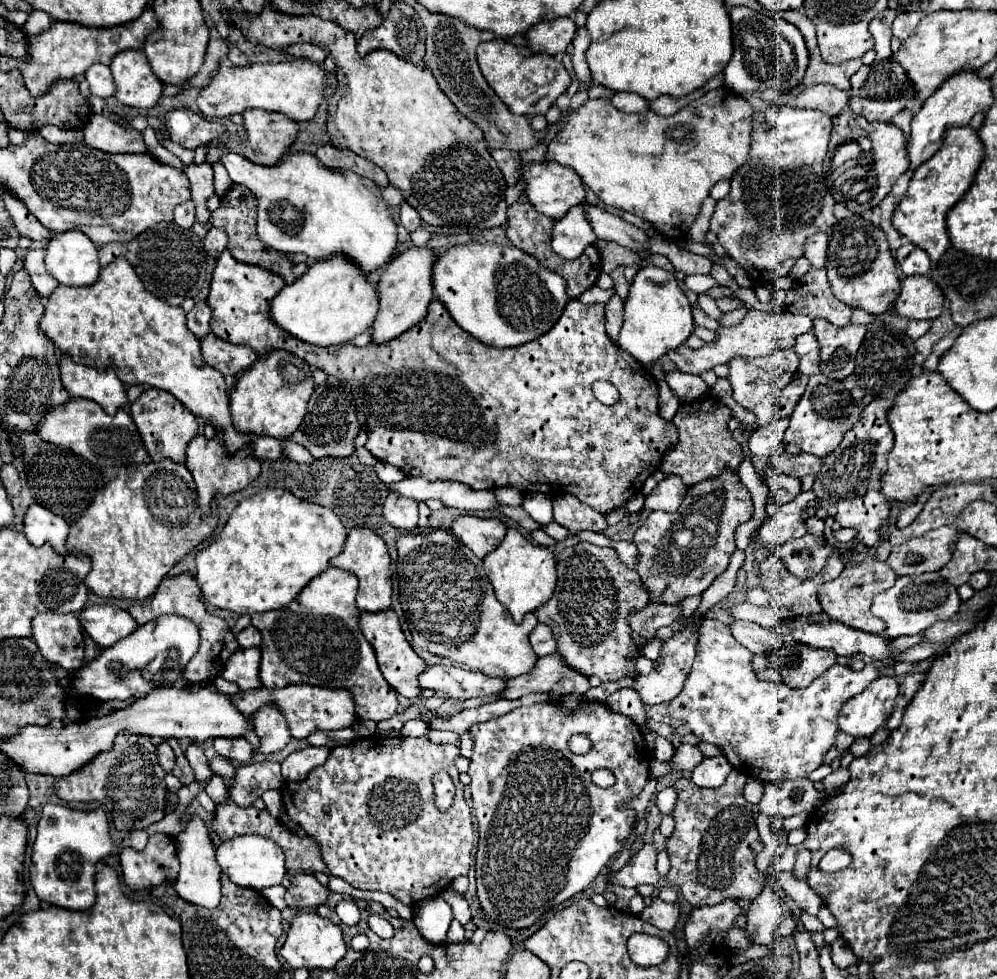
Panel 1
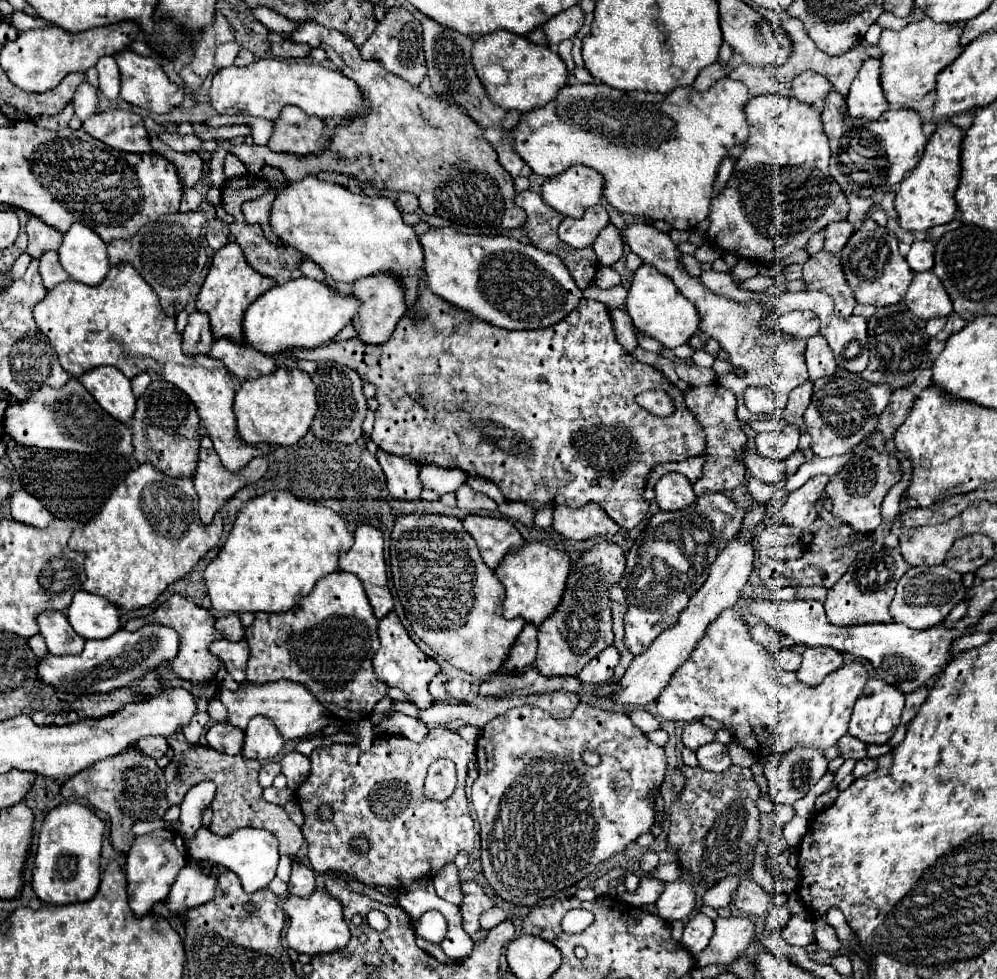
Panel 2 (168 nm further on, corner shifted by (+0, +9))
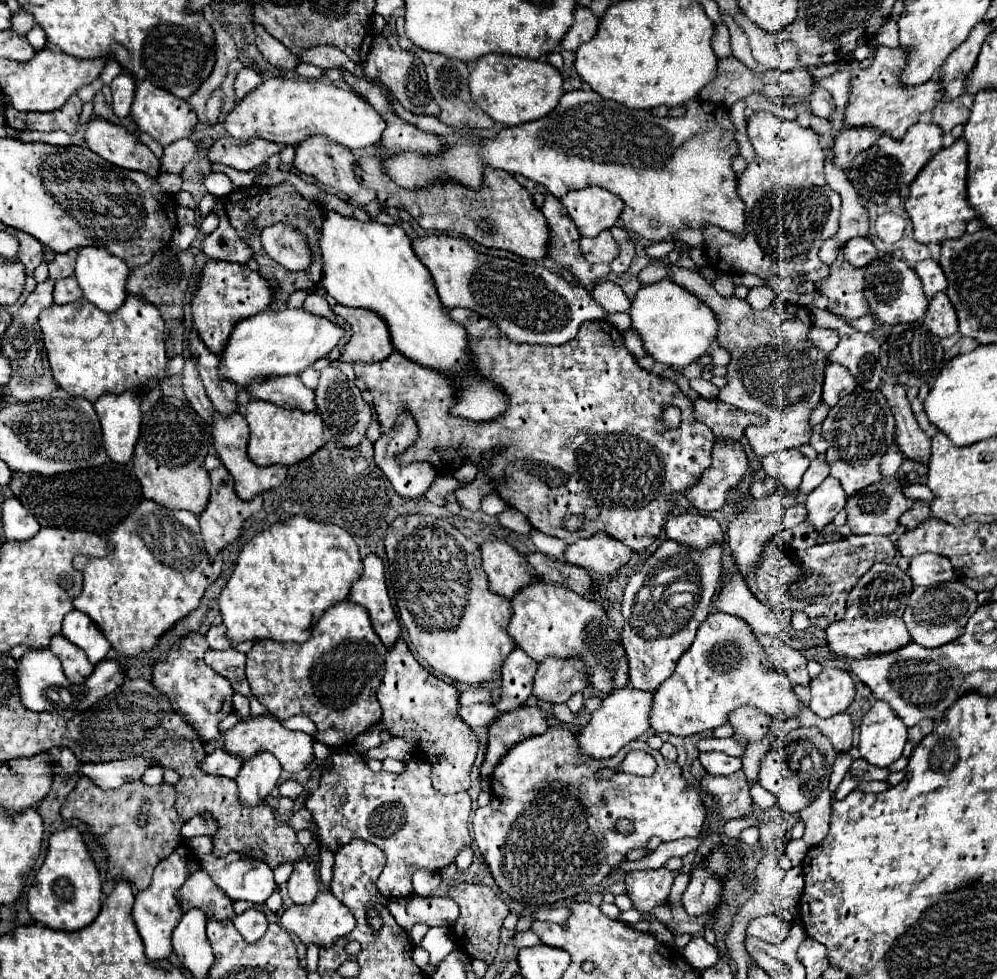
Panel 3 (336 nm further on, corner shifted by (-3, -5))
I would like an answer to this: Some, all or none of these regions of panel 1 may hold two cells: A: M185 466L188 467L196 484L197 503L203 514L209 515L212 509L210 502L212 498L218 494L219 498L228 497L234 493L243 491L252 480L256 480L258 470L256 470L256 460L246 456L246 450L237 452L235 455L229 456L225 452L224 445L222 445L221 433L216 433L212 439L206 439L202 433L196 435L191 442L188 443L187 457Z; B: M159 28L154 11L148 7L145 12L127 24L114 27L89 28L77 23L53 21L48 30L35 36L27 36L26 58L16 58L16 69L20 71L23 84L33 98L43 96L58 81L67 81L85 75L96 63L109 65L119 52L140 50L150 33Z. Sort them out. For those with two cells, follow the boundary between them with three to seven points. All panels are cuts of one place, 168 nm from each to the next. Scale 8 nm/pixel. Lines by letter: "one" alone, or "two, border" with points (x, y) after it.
A: one
B: one

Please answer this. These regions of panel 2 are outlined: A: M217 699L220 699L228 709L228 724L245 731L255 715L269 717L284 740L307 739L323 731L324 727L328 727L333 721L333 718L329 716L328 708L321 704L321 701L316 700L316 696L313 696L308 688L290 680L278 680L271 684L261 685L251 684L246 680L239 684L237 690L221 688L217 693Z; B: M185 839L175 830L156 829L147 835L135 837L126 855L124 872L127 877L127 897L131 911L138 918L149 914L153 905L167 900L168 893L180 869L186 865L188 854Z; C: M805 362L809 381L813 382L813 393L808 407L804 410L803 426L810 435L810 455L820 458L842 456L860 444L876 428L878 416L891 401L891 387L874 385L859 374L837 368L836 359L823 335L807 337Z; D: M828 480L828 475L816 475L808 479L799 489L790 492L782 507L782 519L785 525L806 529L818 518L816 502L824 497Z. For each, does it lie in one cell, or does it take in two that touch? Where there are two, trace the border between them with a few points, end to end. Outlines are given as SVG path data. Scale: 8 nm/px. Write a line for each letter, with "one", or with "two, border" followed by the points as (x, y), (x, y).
A: one
B: one
C: two, border (837, 368), (831, 375), (823, 376), (813, 382)
D: one

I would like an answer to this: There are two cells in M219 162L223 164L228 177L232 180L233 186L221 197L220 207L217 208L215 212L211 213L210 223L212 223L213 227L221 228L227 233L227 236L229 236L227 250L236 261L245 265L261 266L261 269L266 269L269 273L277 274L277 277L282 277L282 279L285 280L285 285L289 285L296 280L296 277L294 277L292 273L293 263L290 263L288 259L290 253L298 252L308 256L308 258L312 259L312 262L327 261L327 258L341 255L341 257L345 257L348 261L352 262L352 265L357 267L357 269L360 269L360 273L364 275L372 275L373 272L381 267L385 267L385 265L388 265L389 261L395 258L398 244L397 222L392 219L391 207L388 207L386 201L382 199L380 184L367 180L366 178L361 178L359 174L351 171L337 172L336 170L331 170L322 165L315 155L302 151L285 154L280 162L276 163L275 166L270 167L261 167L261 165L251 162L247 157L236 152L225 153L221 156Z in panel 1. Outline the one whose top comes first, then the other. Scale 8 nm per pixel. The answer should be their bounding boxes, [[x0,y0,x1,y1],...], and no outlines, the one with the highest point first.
[[220,152,397,275],[210,185,296,285]]

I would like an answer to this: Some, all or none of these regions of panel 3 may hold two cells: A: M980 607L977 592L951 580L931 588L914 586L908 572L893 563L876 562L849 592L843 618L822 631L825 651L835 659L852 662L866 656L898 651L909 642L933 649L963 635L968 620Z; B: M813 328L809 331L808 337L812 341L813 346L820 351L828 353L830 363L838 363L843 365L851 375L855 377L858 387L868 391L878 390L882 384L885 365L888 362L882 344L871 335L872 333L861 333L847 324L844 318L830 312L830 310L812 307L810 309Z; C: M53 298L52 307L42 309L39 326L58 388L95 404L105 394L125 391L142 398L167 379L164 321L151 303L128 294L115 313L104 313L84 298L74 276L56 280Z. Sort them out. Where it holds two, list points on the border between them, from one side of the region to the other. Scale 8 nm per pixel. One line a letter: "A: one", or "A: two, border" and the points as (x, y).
A: two, border (914, 586), (908, 596), (902, 615), (902, 621), (912, 641)
B: two, border (814, 326), (829, 327), (838, 334), (838, 343), (828, 353)
C: two, border (84, 298), (64, 304), (54, 304)

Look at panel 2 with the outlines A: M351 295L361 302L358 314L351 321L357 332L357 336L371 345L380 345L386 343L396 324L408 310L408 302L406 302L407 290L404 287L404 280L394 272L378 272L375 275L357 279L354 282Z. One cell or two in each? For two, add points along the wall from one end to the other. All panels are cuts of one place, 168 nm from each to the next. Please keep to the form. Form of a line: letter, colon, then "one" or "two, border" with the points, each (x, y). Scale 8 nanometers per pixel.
A: one

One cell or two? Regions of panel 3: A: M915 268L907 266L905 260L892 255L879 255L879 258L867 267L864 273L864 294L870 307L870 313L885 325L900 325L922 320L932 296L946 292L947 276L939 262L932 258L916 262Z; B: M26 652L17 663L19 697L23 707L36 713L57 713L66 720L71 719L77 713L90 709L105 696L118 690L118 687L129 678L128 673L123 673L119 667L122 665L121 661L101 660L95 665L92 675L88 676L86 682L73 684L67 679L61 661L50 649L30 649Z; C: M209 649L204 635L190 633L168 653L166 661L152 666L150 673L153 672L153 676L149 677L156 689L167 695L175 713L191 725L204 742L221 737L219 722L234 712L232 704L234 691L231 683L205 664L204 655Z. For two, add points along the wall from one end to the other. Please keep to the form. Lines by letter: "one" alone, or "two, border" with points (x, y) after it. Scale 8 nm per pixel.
A: two, border (914, 269), (920, 278), (924, 294), (929, 299)
B: one
C: one

